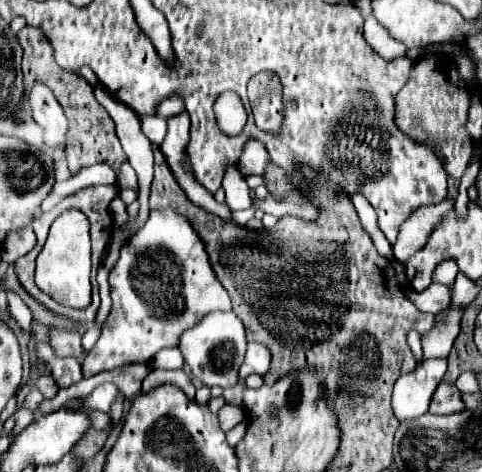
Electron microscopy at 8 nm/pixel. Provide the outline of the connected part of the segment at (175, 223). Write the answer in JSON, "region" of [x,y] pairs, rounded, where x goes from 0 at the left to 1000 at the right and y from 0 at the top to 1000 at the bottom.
{"region":[[[357,441],[311,445],[307,470],[266,508],[266,517],[253,521],[249,551],[228,576],[228,610],[232,610],[232,657],[216,682],[203,725],[174,758],[174,801],[261,771],[303,771],[336,737],[369,733],[378,703],[407,691],[432,661],[477,657],[477,627],[452,597],[440,564],[432,559],[423,513],[415,508],[390,462],[361,449]]]}

